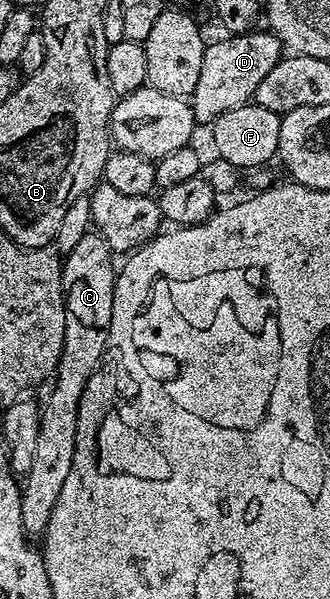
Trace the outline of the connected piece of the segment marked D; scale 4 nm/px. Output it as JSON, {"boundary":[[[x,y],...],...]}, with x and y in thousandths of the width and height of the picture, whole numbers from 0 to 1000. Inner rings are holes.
{"boundary":[[[821,52],[788,53],[679,58],[645,75],[642,70],[621,73],[600,145],[588,145],[576,164],[597,204],[639,205],[685,185],[755,174],[773,164],[782,139],[818,125],[818,112],[842,107],[855,93],[848,67]]]}

